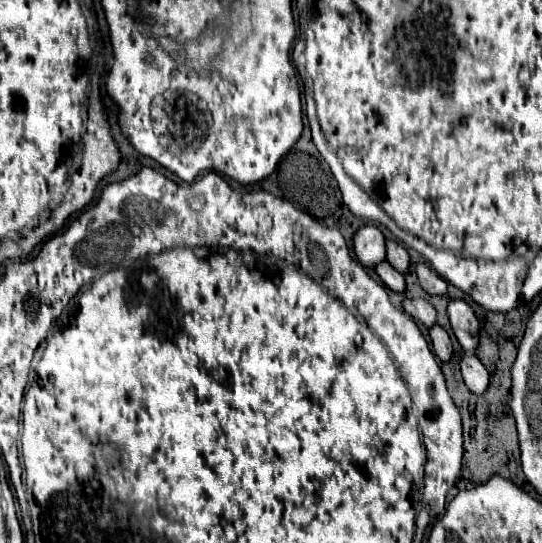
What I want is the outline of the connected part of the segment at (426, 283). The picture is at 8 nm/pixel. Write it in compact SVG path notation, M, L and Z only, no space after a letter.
M415 263L415 273L419 277L421 287L429 295L445 295L447 293L447 281L439 273L435 273L427 263Z

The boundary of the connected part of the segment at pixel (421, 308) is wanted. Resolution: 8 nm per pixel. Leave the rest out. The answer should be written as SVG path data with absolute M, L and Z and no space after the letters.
M403 299L403 309L413 319L421 321L425 327L435 325L437 313L435 313L435 309L433 309L433 305L429 301L425 301L425 299Z

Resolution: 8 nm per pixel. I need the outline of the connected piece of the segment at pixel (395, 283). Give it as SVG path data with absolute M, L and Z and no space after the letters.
M387 261L377 263L377 265L375 265L375 273L381 277L381 281L383 281L389 289L393 289L393 291L397 291L397 293L403 293L403 291L405 291L405 279L403 279L403 275L401 275L397 269L393 269Z

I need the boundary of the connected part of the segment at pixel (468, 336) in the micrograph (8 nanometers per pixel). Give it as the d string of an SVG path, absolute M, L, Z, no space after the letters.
M455 299L455 301L449 301L447 313L449 313L449 321L457 341L465 351L473 353L479 343L479 321L473 309L465 301Z

